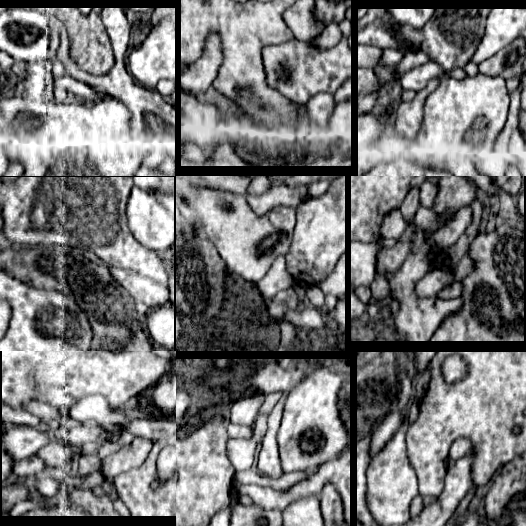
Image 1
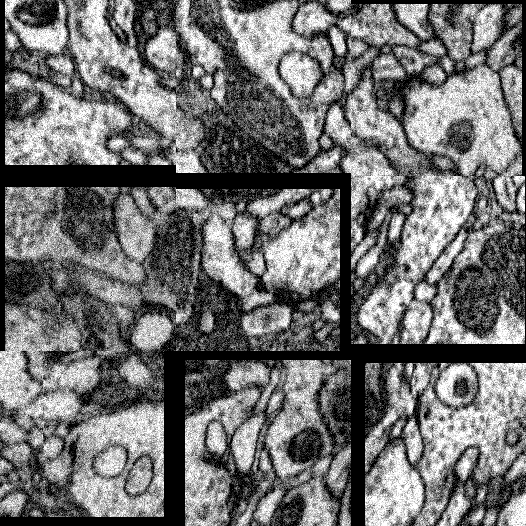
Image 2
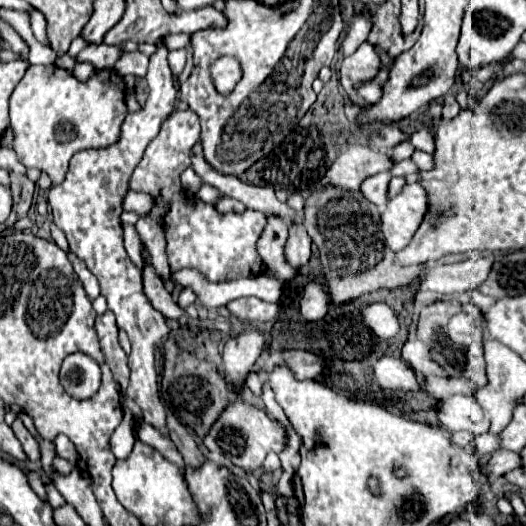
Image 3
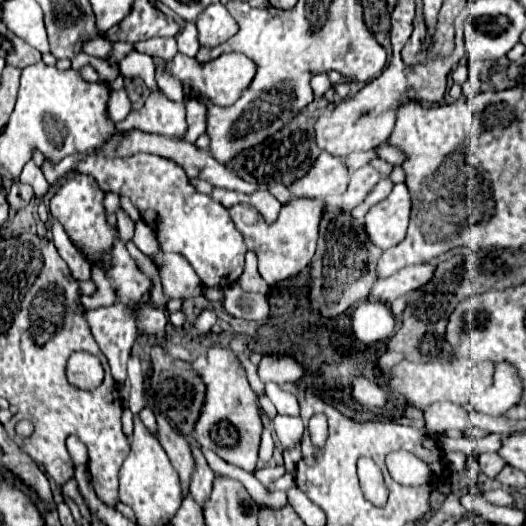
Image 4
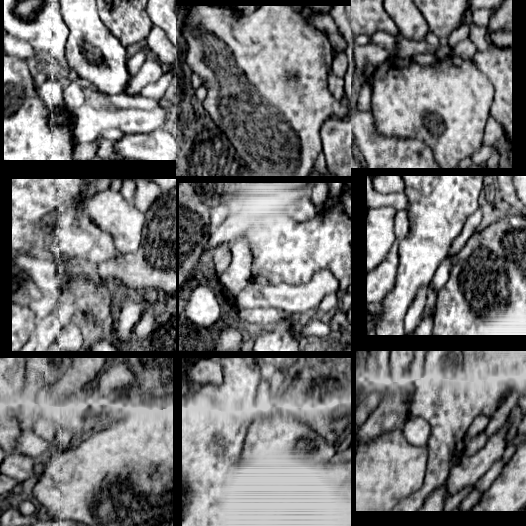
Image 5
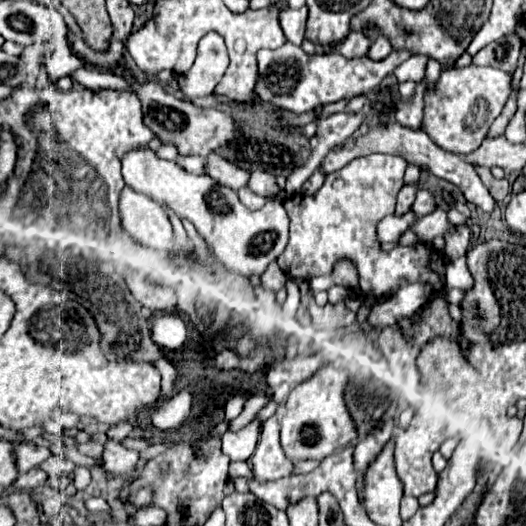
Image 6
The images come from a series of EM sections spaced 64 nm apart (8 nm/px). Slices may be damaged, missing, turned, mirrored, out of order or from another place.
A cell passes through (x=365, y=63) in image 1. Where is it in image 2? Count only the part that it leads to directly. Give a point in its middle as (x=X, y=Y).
(x=352, y=49)

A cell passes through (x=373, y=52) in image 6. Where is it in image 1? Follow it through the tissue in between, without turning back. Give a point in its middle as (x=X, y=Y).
(x=390, y=57)

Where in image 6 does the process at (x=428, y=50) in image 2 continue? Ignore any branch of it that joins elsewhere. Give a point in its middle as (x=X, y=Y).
(x=322, y=80)

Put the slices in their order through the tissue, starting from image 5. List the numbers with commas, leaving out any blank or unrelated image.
5, 3, 2, 4, 1, 6

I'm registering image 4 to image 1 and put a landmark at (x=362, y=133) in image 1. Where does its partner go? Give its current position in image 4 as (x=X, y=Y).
(x=161, y=123)

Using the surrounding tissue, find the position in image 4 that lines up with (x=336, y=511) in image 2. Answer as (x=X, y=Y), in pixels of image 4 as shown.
(x=198, y=503)

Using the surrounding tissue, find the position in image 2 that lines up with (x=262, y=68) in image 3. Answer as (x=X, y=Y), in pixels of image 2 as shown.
(x=263, y=66)

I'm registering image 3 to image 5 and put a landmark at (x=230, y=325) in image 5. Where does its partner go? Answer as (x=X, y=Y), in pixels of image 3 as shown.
(x=291, y=318)

